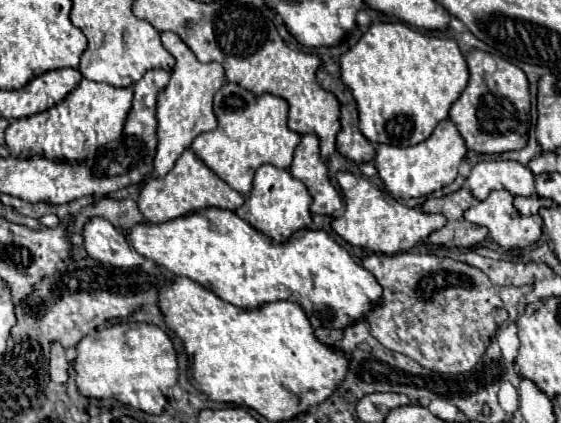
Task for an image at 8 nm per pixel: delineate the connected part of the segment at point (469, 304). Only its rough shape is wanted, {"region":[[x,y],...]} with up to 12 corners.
{"region":[[363,256],[371,334],[433,372],[485,354],[507,310],[479,268]]}

